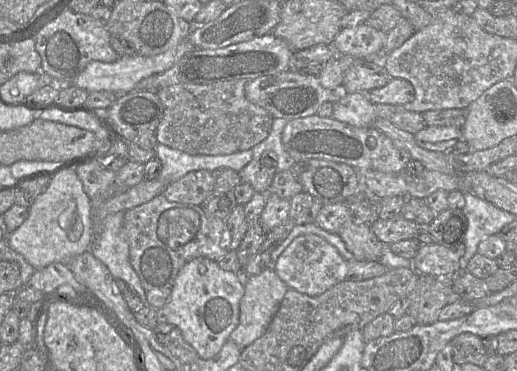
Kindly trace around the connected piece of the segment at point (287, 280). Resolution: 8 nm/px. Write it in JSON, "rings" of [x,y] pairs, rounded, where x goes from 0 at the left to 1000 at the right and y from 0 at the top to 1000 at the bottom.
{"rings":[[[594,631],[573,639],[561,655],[532,709],[530,728],[557,776],[611,801],[667,755],[671,717],[671,704],[644,660],[615,633]]]}

